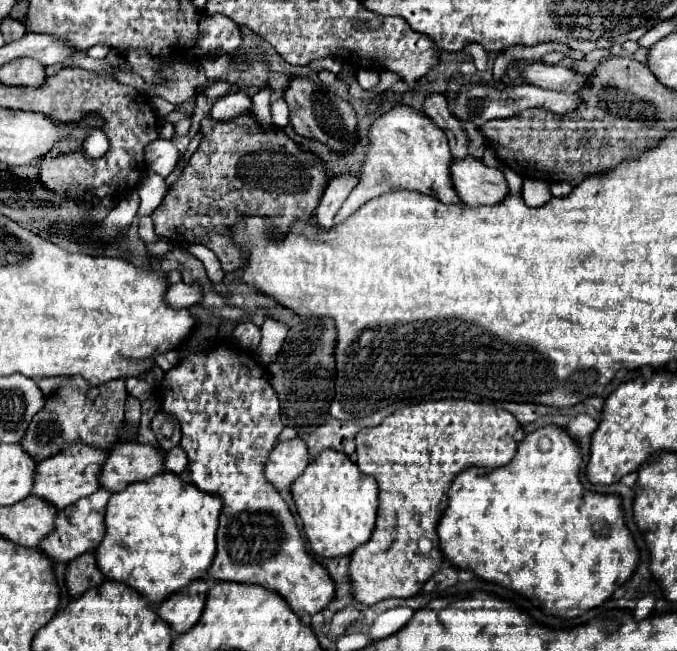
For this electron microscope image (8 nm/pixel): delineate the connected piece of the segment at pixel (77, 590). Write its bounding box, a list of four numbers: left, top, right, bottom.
[66,552,106,598]

